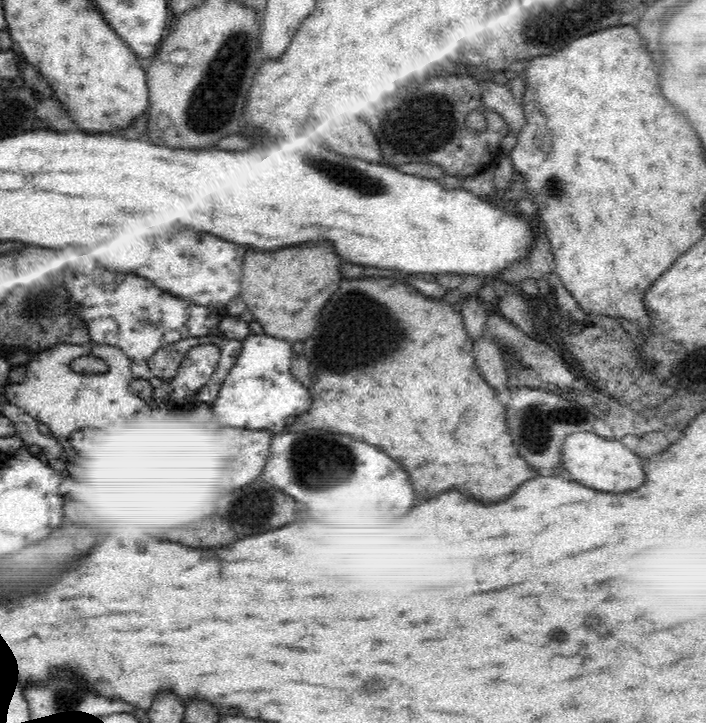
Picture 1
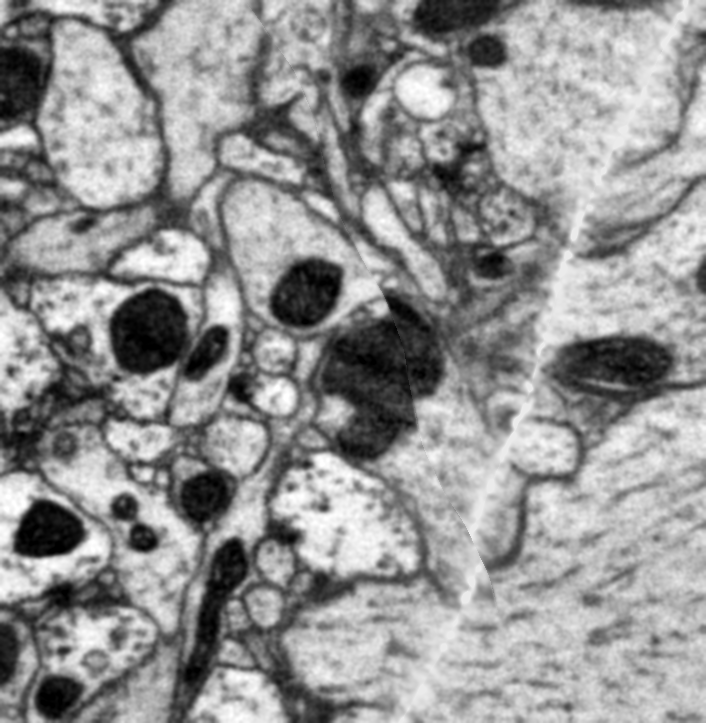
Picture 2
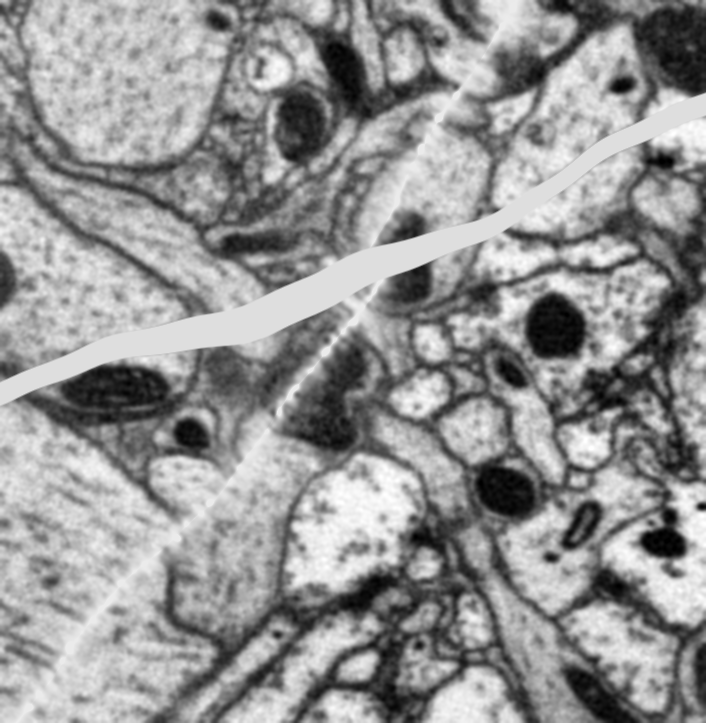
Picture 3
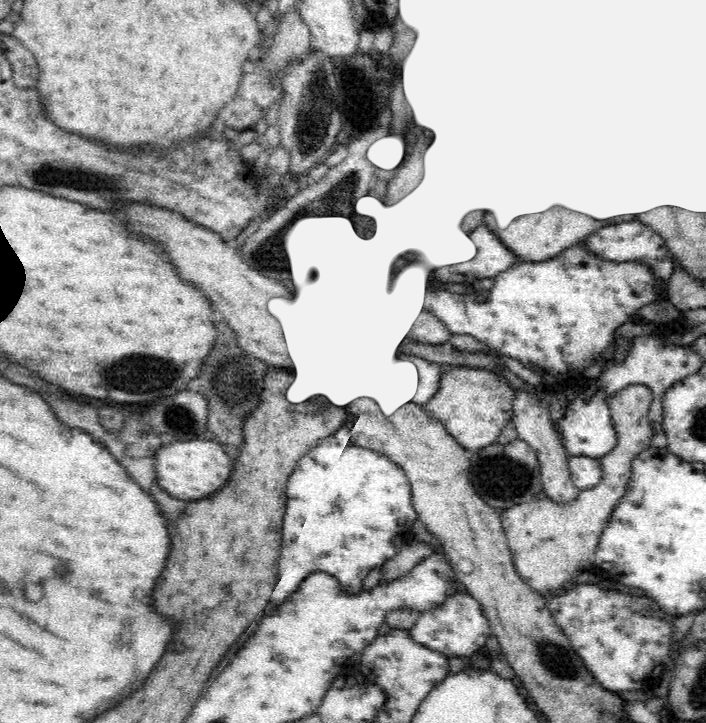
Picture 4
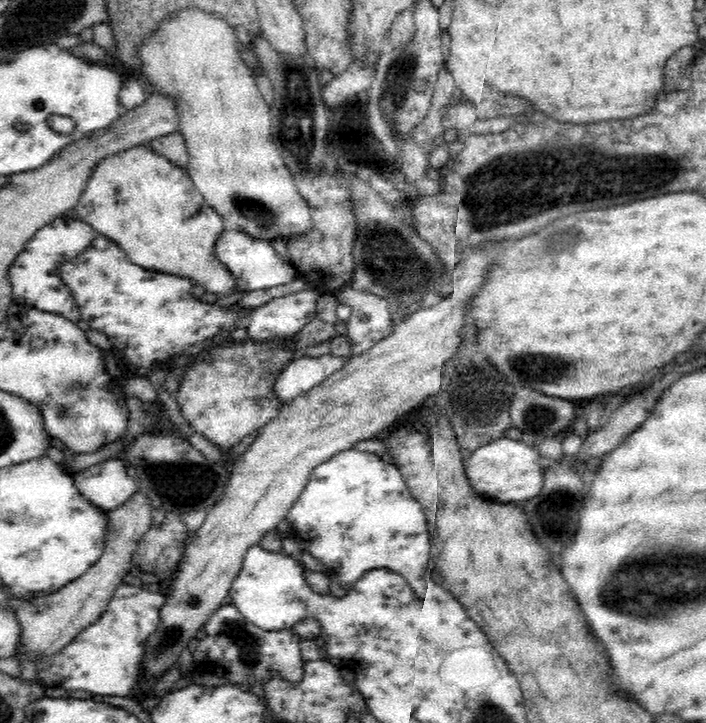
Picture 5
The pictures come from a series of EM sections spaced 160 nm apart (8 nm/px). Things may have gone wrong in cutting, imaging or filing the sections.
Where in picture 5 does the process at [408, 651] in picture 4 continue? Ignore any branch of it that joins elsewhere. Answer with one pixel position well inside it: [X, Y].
[314, 710]

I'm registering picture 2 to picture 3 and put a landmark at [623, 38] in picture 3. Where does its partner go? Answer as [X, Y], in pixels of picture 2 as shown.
[75, 60]

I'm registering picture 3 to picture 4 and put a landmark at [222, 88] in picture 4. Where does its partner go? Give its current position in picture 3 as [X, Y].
[214, 71]

